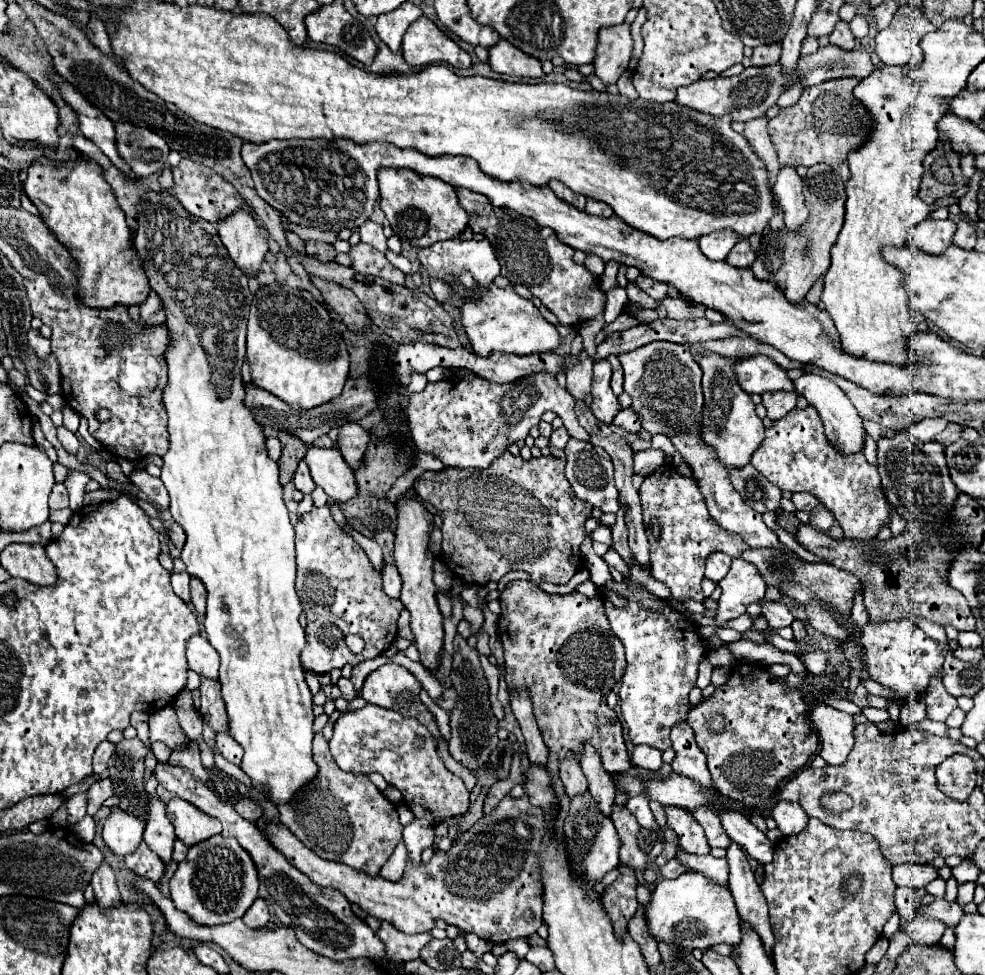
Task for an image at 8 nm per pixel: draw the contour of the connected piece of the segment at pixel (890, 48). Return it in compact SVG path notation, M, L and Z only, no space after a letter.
M904 4L896 10L892 24L878 32L876 54L884 64L908 64L910 68L916 68L924 60L920 40L924 34L934 30L936 28L926 18L922 18L918 6Z

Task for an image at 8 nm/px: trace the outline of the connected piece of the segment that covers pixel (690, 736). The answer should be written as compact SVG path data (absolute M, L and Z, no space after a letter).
M686 720L672 726L672 748L676 752L676 758L672 762L674 772L680 772L684 776L692 776L694 782L702 786L712 786L710 772L706 768L706 756L698 748L694 740L694 730Z

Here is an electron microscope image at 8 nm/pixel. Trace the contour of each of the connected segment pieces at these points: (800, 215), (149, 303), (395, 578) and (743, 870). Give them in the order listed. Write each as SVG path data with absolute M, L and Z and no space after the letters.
M782 166L774 184L774 194L784 210L784 220L786 220L786 230L798 230L808 222L808 208L804 204L804 194L802 194L802 178L798 176L794 166Z
M152 290L146 298L146 302L140 306L140 318L144 324L164 324L166 310L162 298Z
M384 564L382 568L382 588L388 596L394 596L394 598L400 598L400 588L402 588L402 578L400 578L400 572L394 564Z
M730 842L726 860L730 866L730 892L736 900L740 918L750 922L752 928L756 928L758 936L764 940L764 948L768 956L772 956L772 930L770 930L770 920L768 920L768 908L754 880L754 872L750 868L748 856L740 848L740 844Z

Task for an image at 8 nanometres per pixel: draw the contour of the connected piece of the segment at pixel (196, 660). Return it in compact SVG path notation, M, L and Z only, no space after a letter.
M194 634L186 642L186 658L194 672L208 676L208 678L218 678L220 658L218 658L218 652L210 646L210 642L204 636Z

